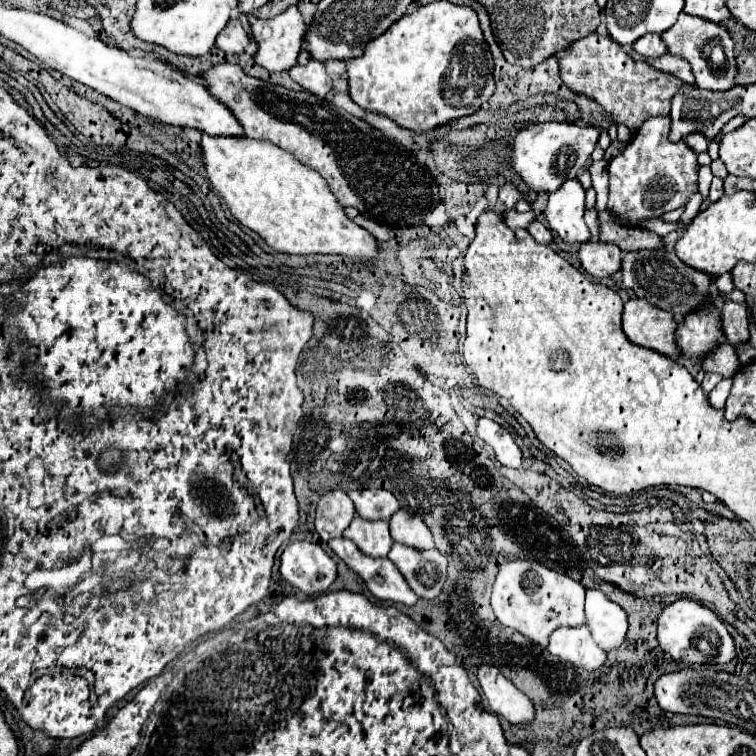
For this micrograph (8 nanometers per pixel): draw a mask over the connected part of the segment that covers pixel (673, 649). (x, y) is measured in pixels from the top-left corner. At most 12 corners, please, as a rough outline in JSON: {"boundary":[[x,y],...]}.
{"boundary":[[676,599],[660,611],[658,643],[686,665],[736,657],[712,609]]}

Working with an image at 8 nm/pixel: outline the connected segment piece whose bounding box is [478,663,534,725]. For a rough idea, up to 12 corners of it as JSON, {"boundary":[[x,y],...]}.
{"boundary":[[478,665],[490,709],[512,725],[534,719],[532,701],[498,667]]}

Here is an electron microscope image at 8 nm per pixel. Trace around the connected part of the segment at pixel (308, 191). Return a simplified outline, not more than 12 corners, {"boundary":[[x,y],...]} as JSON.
{"boundary":[[202,135],[236,221],[288,255],[376,259],[322,175],[248,137]]}

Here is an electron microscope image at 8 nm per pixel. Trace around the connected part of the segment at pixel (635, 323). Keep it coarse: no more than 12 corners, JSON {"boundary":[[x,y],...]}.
{"boundary":[[642,299],[624,305],[626,337],[668,357],[674,315]]}

